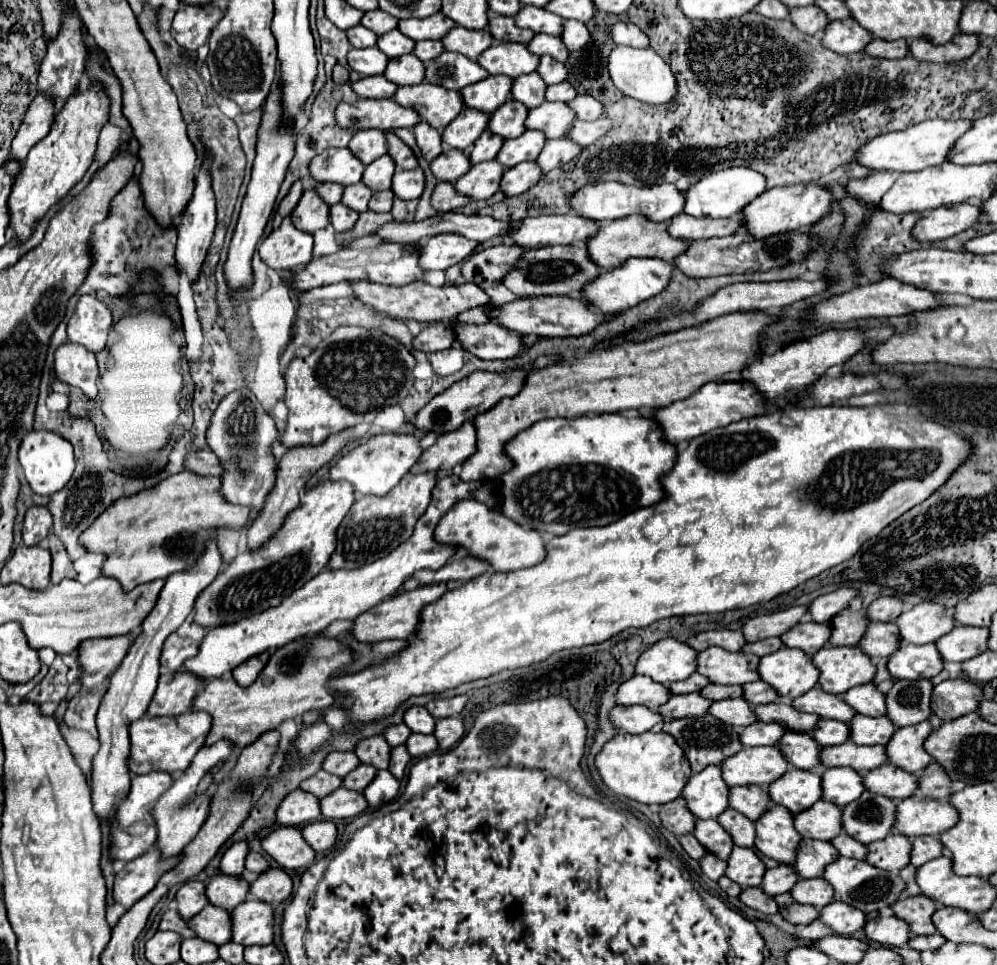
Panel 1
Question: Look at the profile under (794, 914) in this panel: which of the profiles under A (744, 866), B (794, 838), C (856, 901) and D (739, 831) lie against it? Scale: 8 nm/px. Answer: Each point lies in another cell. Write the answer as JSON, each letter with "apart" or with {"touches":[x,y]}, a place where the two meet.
{"A":"apart","B":"apart","C":"apart","D":"apart"}

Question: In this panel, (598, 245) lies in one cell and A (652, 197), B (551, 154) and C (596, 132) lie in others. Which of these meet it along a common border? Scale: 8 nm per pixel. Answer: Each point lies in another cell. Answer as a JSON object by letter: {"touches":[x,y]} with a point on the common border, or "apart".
{"A":{"touches":[632,214]},"B":"apart","C":"apart"}

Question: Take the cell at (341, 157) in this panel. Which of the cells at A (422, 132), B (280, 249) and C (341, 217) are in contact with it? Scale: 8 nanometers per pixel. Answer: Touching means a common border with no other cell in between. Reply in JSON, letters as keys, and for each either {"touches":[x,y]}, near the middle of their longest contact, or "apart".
{"A":"apart","B":"apart","C":"apart"}

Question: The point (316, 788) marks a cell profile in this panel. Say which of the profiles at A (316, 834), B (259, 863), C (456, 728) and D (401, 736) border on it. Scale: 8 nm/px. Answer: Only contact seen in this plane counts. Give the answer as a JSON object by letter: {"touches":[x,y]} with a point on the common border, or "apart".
{"A":"apart","B":"apart","C":"apart","D":"apart"}

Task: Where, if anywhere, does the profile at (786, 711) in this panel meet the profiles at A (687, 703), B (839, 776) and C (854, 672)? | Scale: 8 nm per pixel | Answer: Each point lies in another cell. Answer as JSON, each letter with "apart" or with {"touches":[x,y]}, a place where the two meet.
{"A":"apart","B":"apart","C":"apart"}

